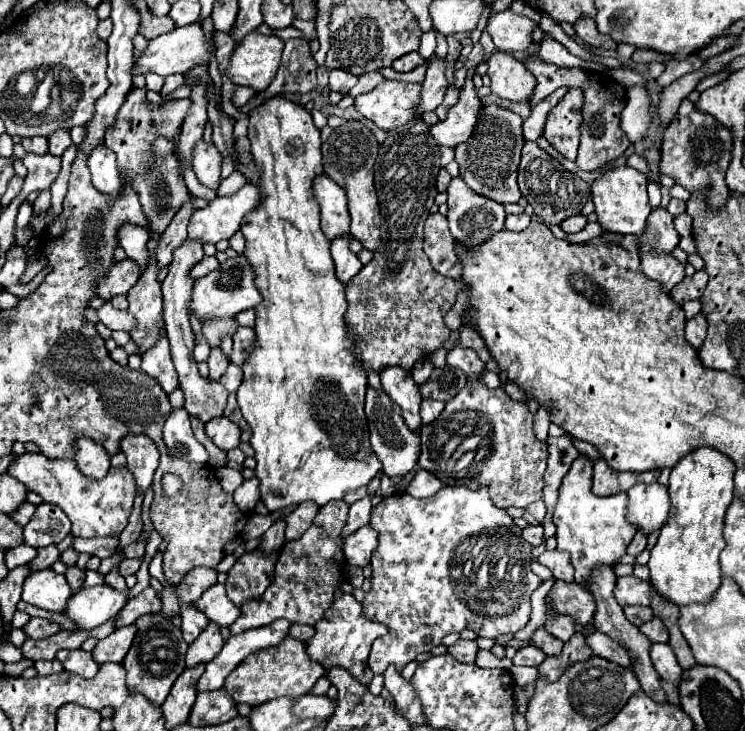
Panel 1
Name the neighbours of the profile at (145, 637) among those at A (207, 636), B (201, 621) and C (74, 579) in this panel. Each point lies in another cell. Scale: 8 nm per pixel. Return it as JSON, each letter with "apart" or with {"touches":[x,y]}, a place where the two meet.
{"A":{"touches":[185,655]},"B":{"touches":[182,636]},"C":"apart"}

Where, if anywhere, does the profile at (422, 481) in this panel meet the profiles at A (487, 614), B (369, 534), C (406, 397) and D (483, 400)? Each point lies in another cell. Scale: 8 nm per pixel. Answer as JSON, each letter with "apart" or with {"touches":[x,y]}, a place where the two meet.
{"A":{"touches":[422,497]},"B":"apart","C":"apart","D":{"touches":[434,475]}}

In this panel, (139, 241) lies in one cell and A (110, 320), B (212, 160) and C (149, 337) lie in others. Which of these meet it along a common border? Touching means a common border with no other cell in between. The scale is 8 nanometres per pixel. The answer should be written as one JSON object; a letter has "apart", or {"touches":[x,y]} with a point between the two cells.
{"A":"apart","B":"apart","C":{"touches":[148,255]}}

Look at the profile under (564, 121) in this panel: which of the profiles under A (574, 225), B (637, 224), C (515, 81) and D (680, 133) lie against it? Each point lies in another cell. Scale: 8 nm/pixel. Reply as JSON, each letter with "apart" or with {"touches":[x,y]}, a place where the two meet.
{"A":"apart","B":"apart","C":"apart","D":"apart"}

